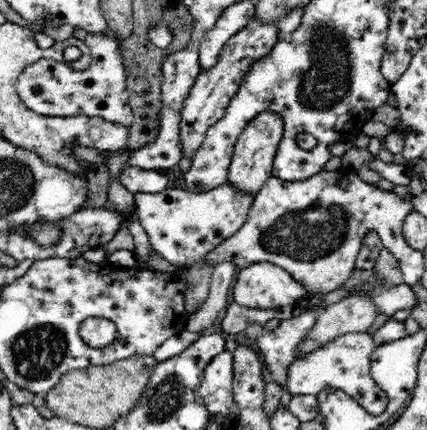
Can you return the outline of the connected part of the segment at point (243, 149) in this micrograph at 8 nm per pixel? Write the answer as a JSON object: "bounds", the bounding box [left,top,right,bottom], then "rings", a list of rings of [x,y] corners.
{"bounds":[227,112,284,196],"rings":[[[263,112],[255,116],[238,136],[228,172],[227,183],[240,192],[255,196],[263,184],[273,176],[272,168],[278,144],[284,131],[283,119],[276,112]]]}

